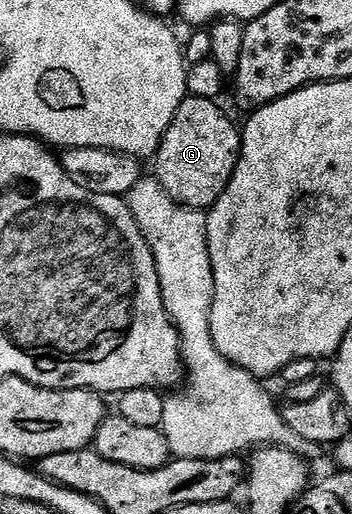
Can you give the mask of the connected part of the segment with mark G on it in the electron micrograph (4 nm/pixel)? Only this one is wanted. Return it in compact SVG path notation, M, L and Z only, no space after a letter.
M186 96L175 112L154 157L157 172L154 174L155 179L170 193L187 192L185 199L192 204L202 204L206 192L223 192L240 157L243 140L241 131L220 106L217 101Z

